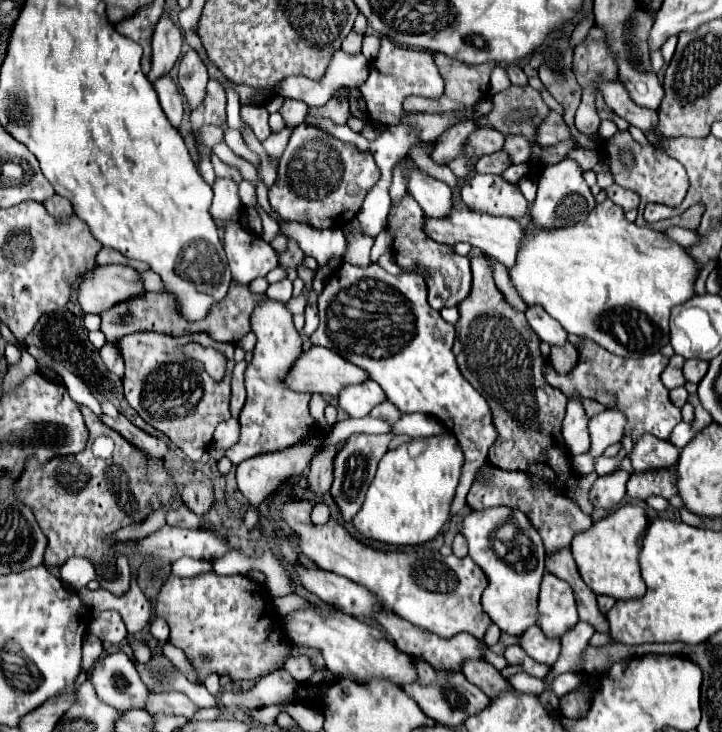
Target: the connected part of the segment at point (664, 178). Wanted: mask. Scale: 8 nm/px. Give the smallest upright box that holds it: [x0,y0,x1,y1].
[605,132,689,226]

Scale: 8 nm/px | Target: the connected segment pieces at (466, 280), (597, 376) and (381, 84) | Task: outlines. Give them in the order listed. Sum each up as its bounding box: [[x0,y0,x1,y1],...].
[[389,194,471,310],[545,340,683,440],[359,36,444,126]]

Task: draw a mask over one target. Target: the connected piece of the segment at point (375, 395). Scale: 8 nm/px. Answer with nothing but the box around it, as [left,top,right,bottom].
[337,380,385,418]

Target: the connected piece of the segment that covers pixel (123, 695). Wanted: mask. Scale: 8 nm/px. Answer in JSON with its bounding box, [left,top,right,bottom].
[89,652,149,712]

